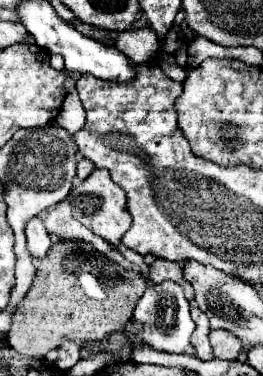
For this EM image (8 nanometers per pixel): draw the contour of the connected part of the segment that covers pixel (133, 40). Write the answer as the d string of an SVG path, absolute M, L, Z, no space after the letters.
M144 23L142 27L118 33L114 39L114 47L124 51L124 55L128 55L132 61L146 63L154 57L154 53L158 53L160 39L158 33L150 29L150 23Z

